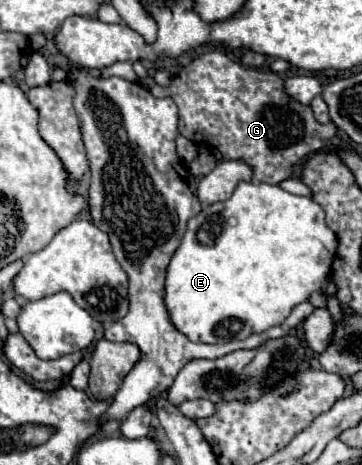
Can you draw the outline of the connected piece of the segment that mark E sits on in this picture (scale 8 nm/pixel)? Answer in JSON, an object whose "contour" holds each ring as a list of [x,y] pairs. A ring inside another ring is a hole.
{"contour":[[[239,183],[237,189],[233,191],[233,195],[227,201],[219,201],[215,205],[209,205],[197,217],[189,219],[187,233],[185,233],[181,245],[177,247],[173,259],[171,259],[169,267],[167,267],[167,273],[165,273],[165,307],[169,311],[169,319],[177,327],[177,331],[181,331],[183,335],[187,335],[191,341],[209,343],[209,345],[227,343],[227,341],[241,341],[241,339],[247,339],[249,335],[259,335],[263,331],[269,331],[271,327],[281,325],[289,317],[291,309],[295,305],[307,301],[313,291],[321,291],[323,281],[329,275],[331,259],[335,255],[335,249],[337,249],[335,233],[327,227],[327,223],[325,223],[325,211],[321,209],[319,203],[315,203],[309,197],[287,193],[279,185],[269,185],[269,183]]]}

